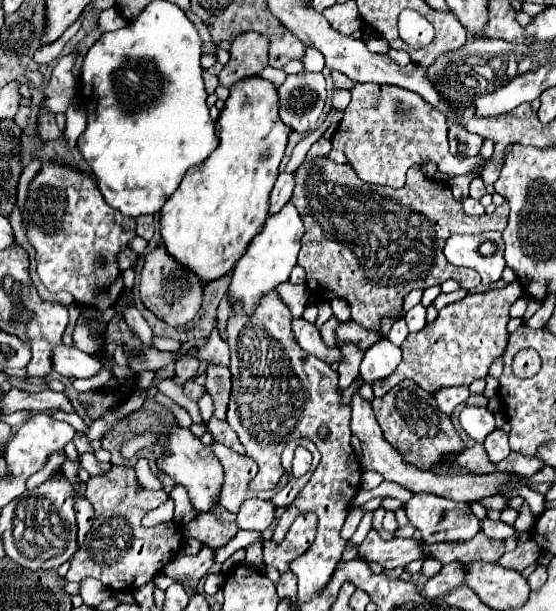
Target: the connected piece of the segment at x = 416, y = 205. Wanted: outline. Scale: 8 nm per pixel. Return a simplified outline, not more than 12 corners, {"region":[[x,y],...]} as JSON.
{"region":[[316,156],[294,170],[298,264],[312,298],[378,330],[446,280],[452,234],[502,230],[468,216],[446,182],[398,190]]}

